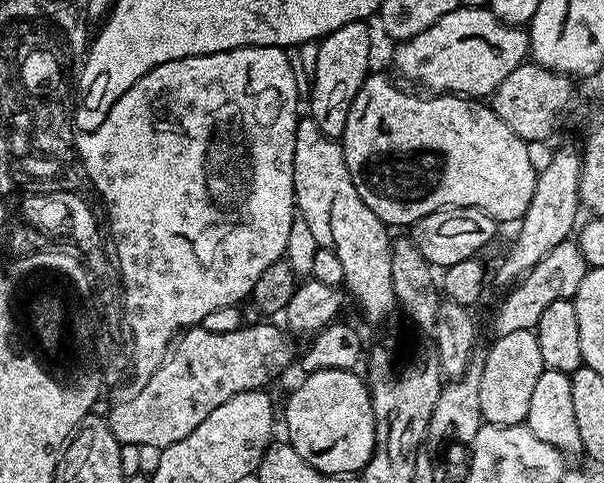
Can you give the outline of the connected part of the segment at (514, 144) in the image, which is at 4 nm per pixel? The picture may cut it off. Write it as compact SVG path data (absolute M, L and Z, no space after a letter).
M370 74L362 82L362 86L350 106L350 114L346 114L346 130L342 137L346 170L350 170L350 178L354 182L354 190L358 190L358 198L362 198L362 202L366 202L366 206L370 206L370 210L374 210L374 214L378 214L378 218L385 226L393 226L392 224L411 226L422 218L426 218L426 214L434 214L450 208L476 208L497 222L503 222L503 220L520 222L530 206L538 175L538 164L532 161L532 156L528 153L529 141L518 138L518 134L514 134L514 130L510 130L510 126L506 122L502 122L502 118L498 118L496 111L479 99L455 94L420 95L424 96L411 96L408 92L400 92L399 86L388 76Z

